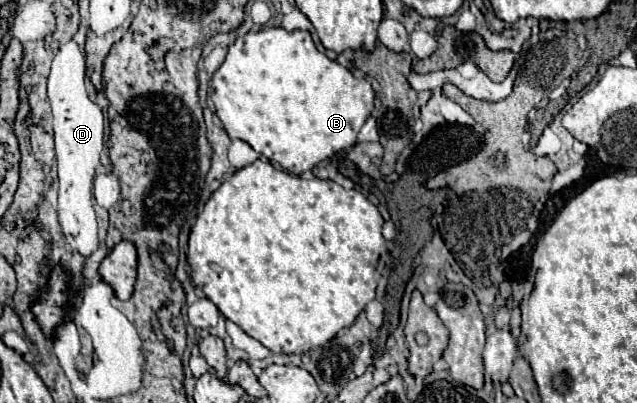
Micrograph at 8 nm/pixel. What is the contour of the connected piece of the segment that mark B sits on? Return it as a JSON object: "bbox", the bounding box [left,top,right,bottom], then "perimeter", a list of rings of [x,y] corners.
{"bbox":[211,27,375,175],"perimeter":[[[269,27],[255,33],[249,31],[245,37],[239,37],[229,45],[223,65],[211,79],[211,101],[231,139],[249,143],[269,161],[279,163],[287,173],[301,175],[323,159],[357,143],[357,133],[373,111],[375,93],[365,79],[353,77],[349,69],[319,53],[309,31]]]}

